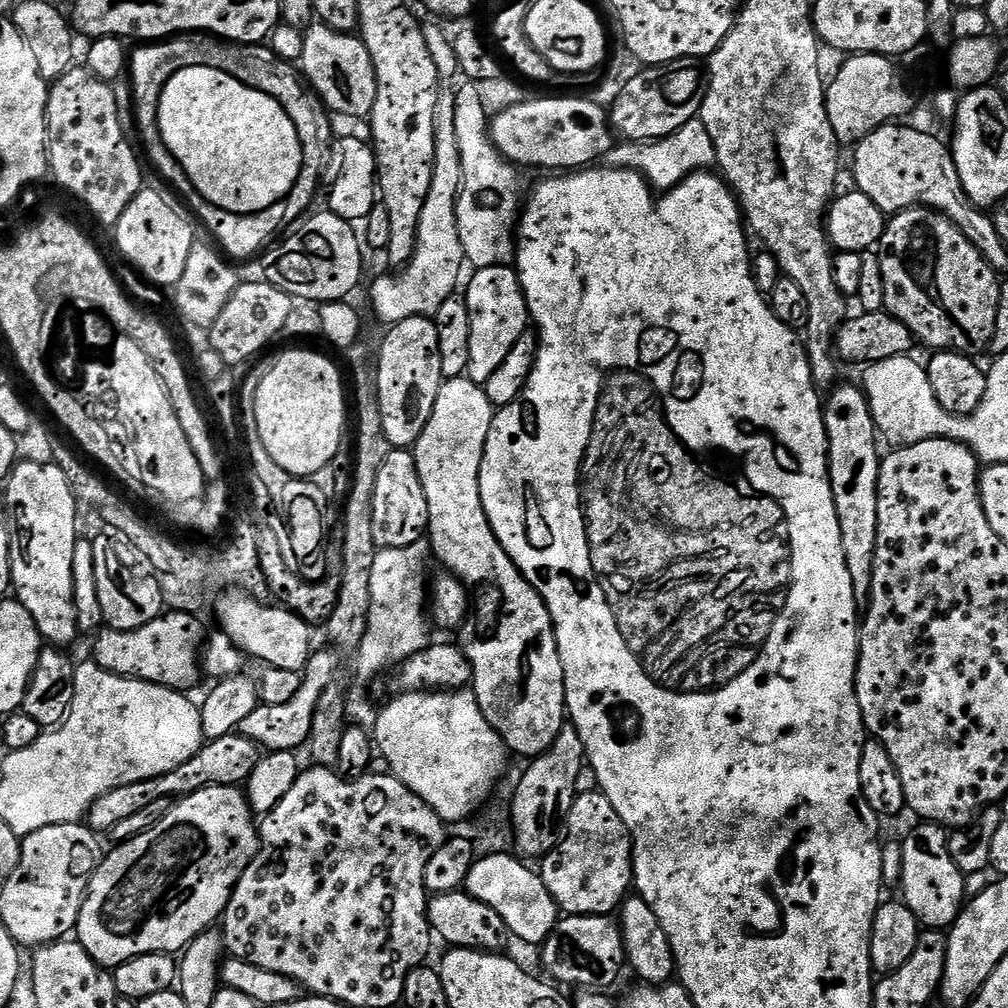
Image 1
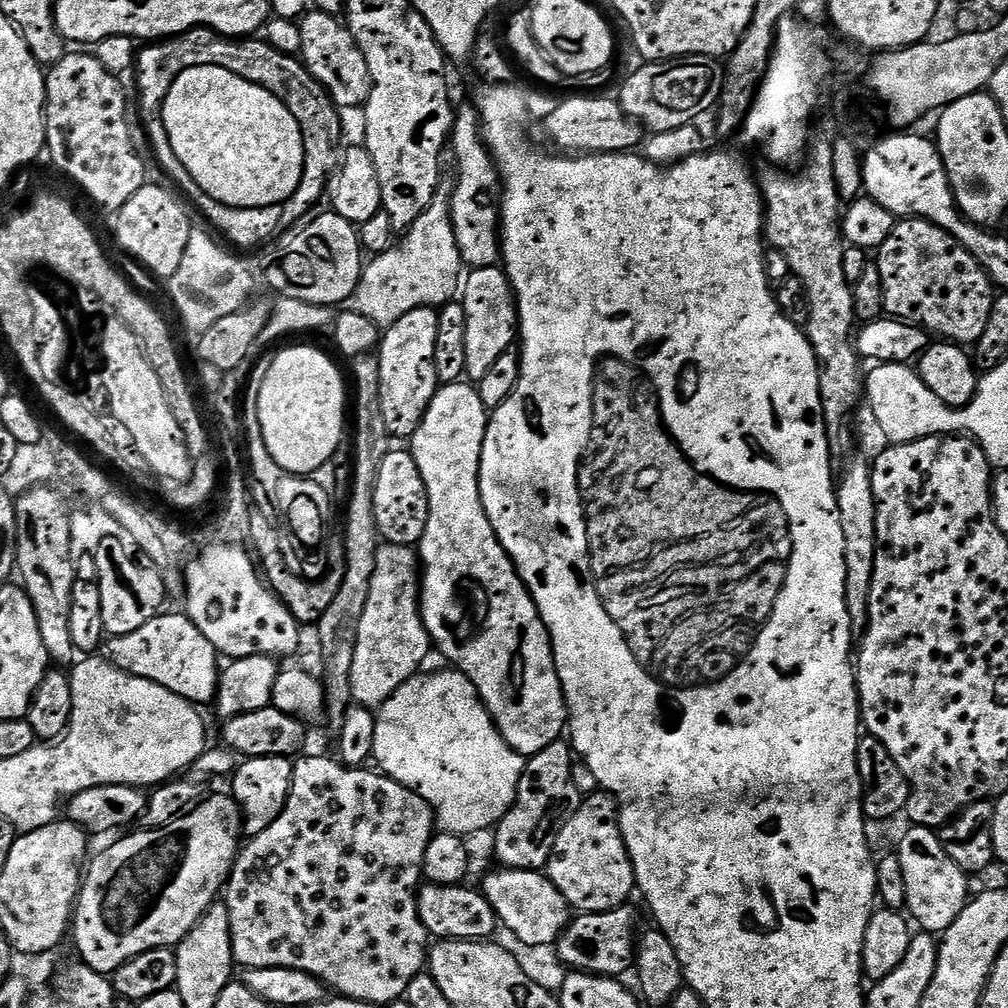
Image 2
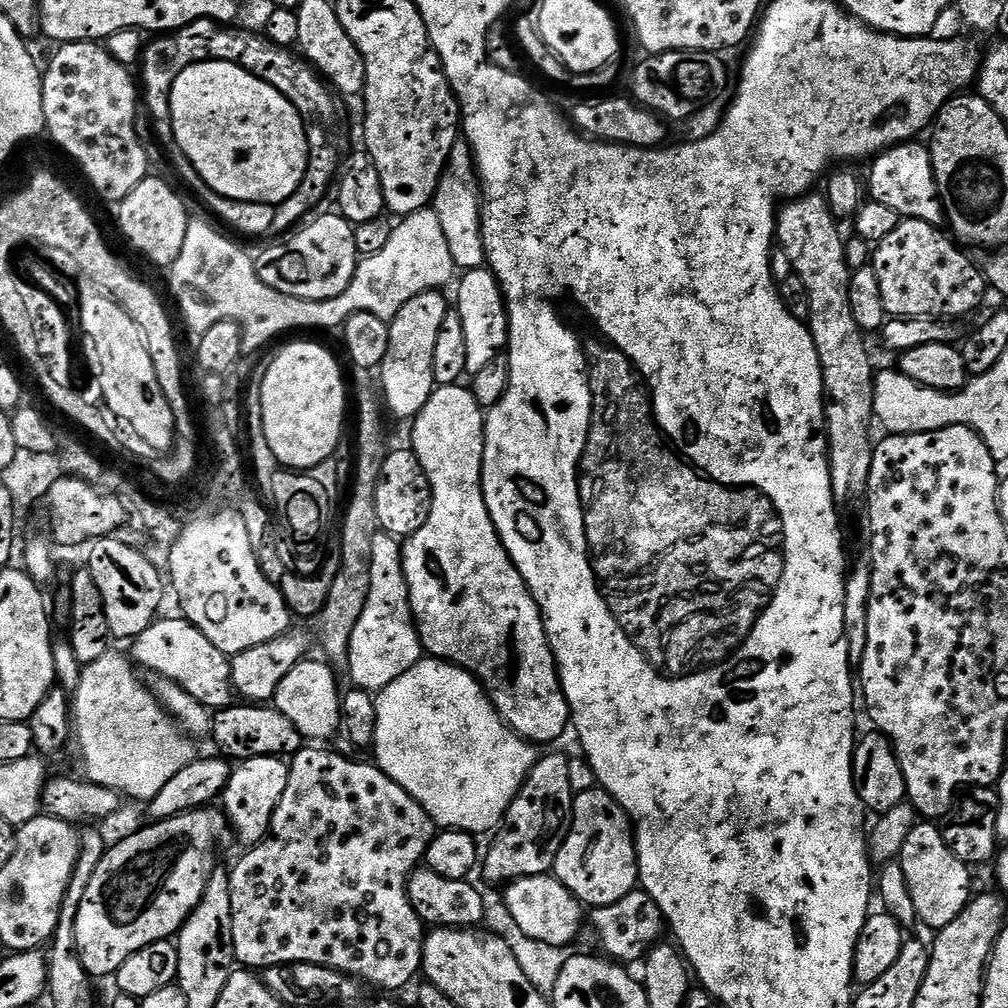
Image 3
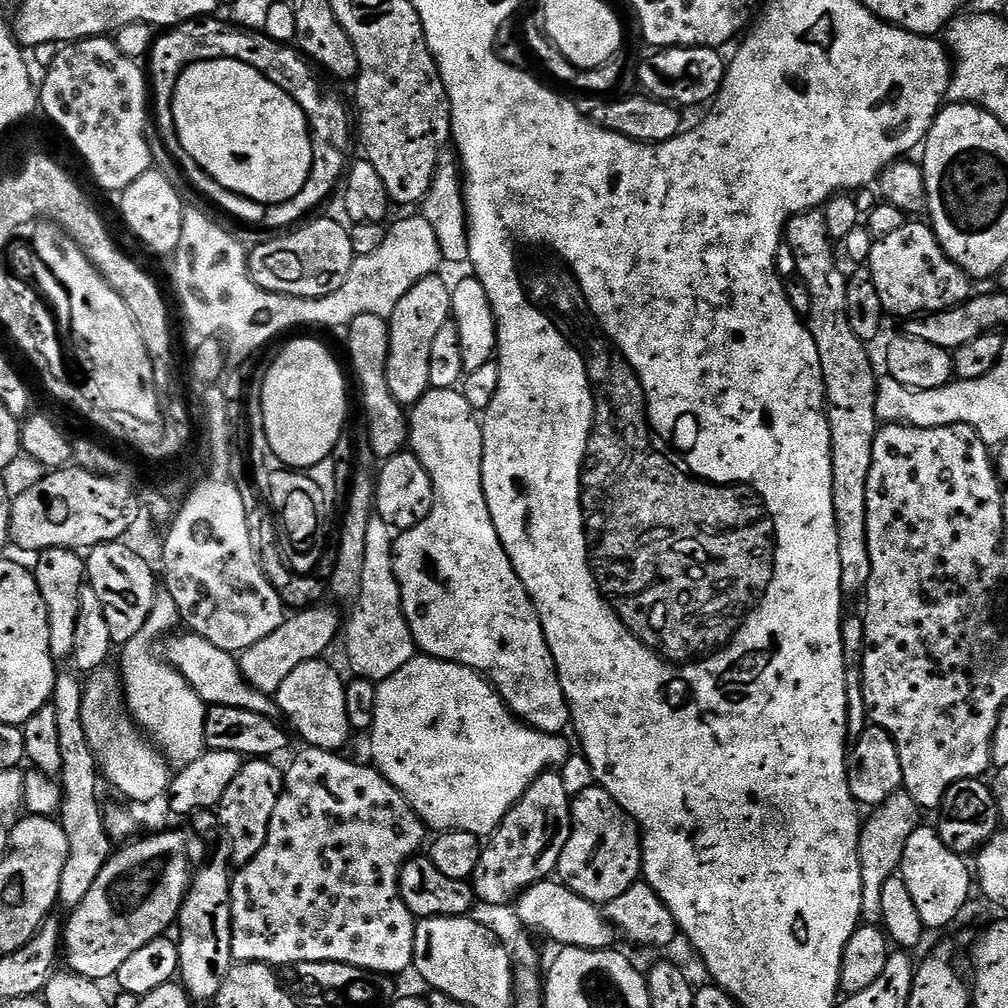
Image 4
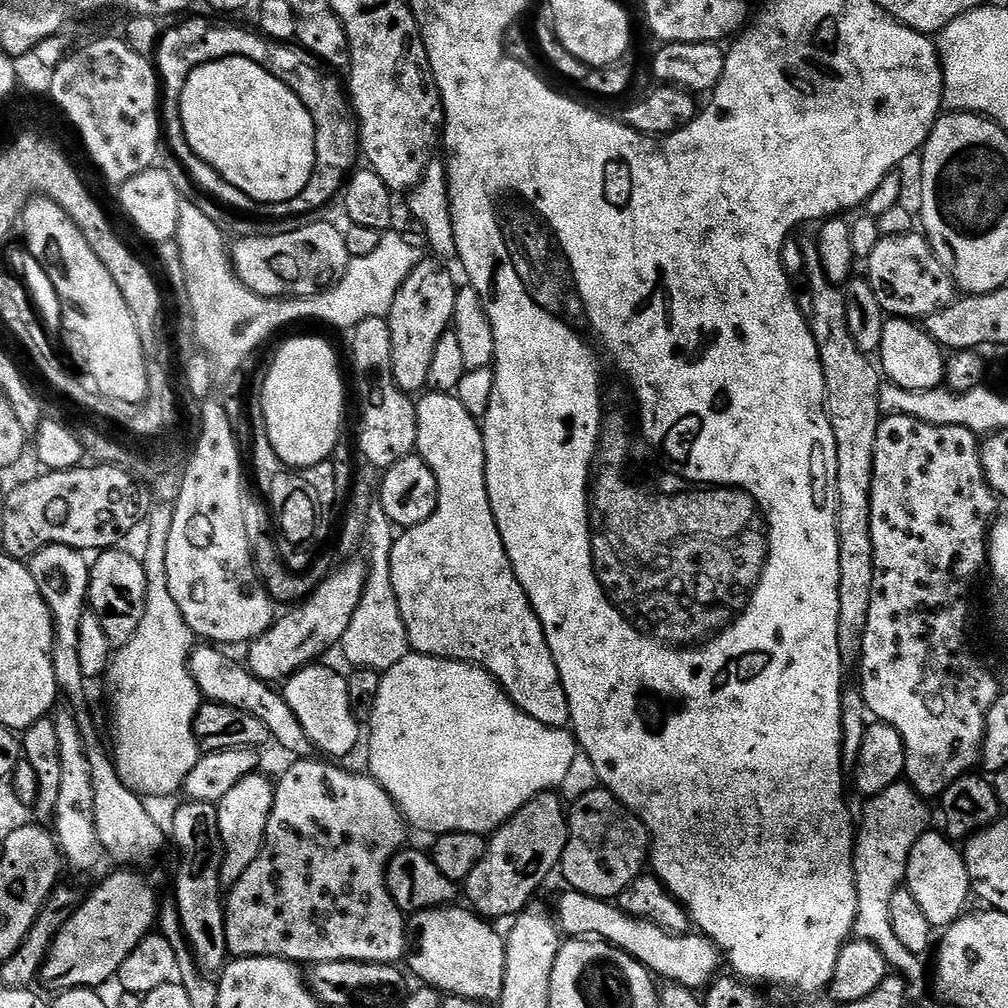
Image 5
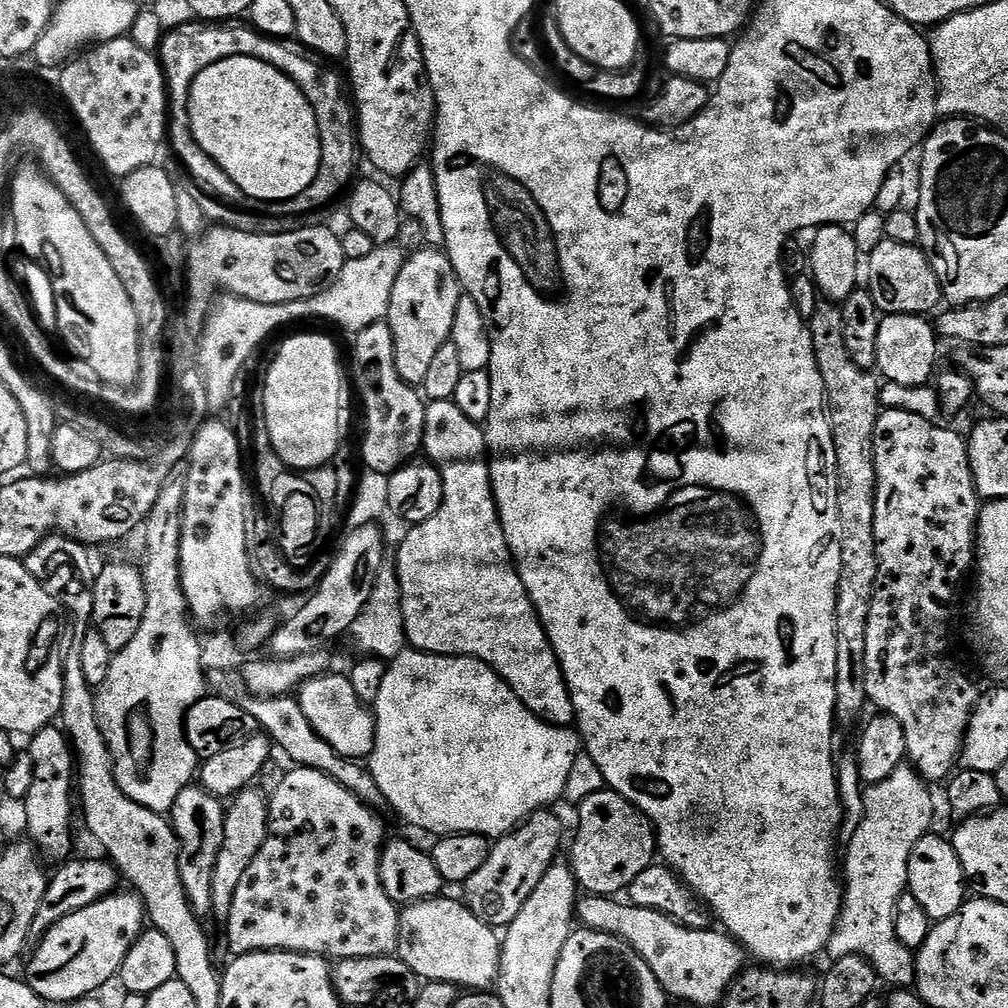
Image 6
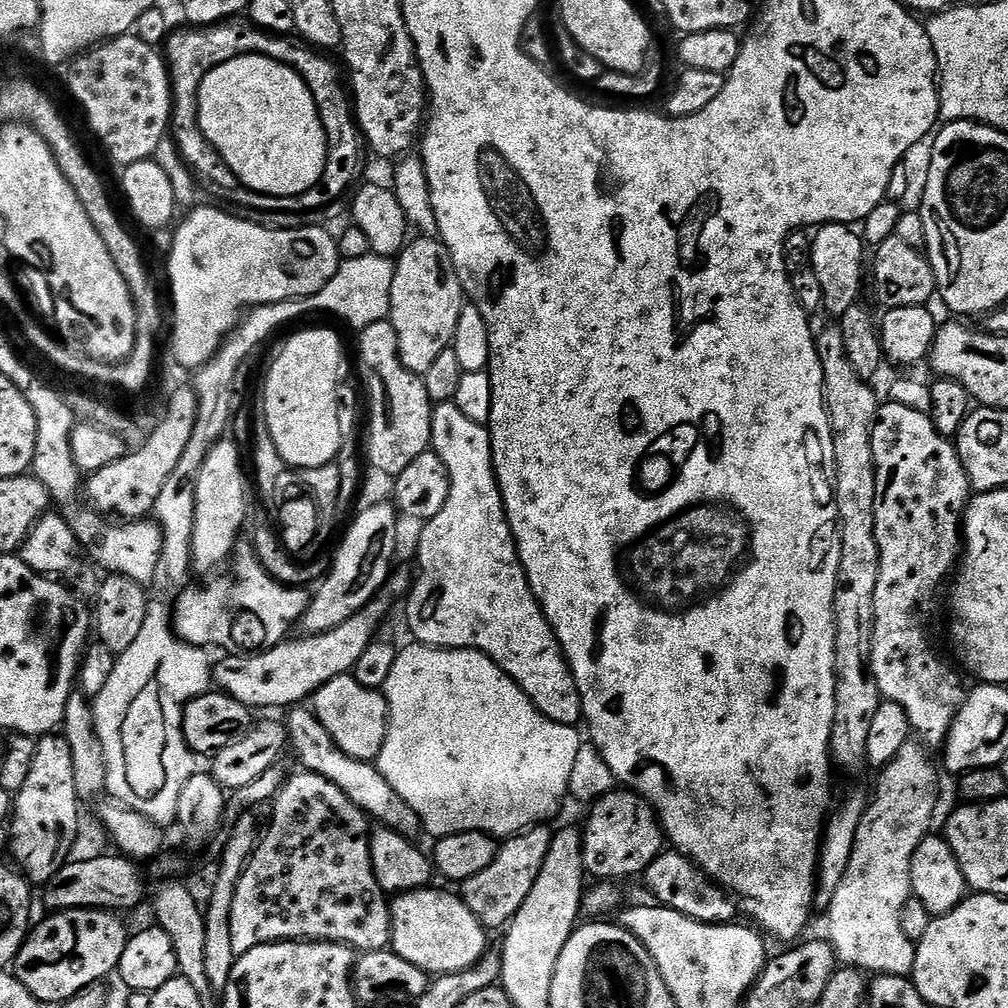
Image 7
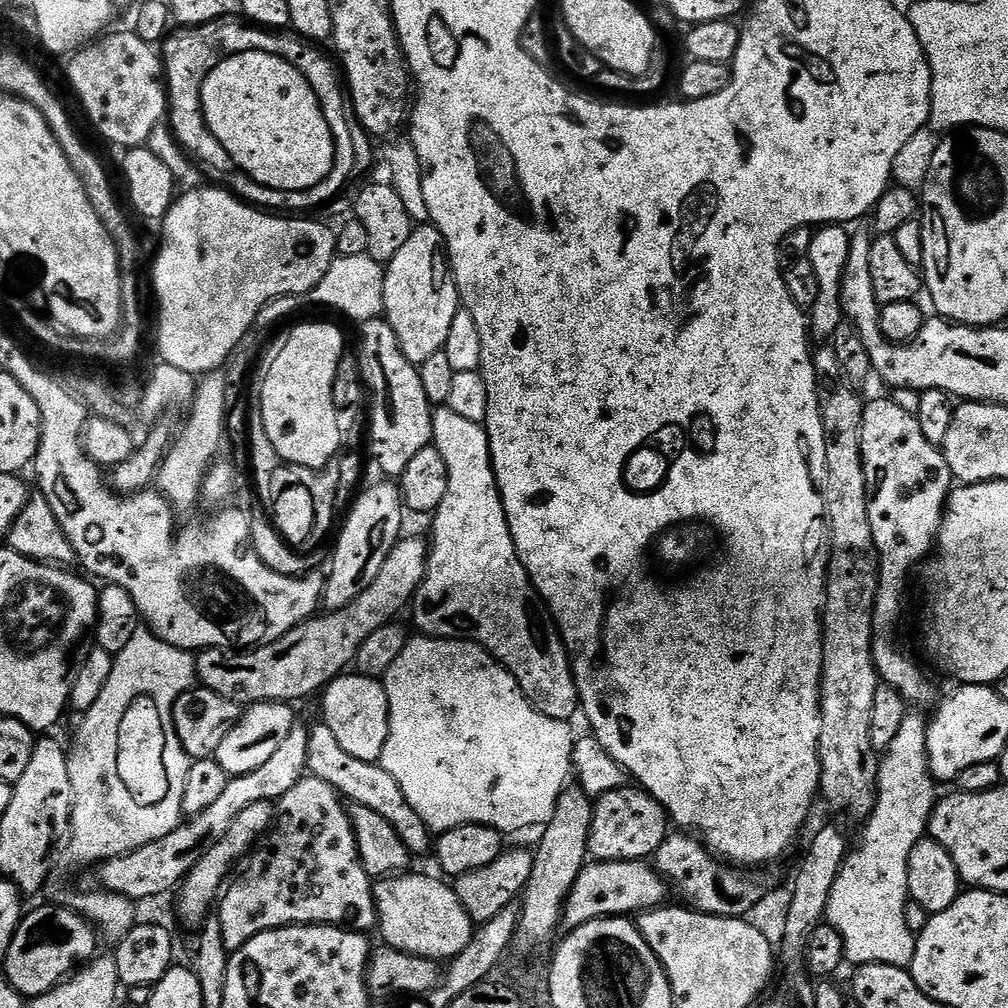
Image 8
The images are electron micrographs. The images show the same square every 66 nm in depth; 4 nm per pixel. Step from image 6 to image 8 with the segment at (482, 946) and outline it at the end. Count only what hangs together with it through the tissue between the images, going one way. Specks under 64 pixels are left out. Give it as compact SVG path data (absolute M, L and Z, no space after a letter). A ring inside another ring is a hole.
M397 874L375 881L372 893L376 899L378 933L385 945L411 956L437 962L451 962L472 941L474 925L458 902L455 887L432 876Z

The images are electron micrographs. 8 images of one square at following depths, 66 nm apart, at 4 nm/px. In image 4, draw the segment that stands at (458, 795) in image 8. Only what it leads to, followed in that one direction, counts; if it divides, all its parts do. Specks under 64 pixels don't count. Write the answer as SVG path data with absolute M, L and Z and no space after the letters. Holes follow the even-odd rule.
M423 654L415 655L396 673L376 684L371 736L371 763L376 771L410 802L425 829L433 828L436 834L469 832L481 838L491 836L529 786L542 773L559 769L570 755L563 735L540 732L516 719L500 693L481 673Z

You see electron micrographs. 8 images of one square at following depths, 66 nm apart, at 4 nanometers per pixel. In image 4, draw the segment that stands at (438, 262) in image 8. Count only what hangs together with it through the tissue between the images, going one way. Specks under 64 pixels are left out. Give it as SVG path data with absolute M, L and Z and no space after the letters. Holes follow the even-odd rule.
M437 274L422 278L410 290L406 290L406 298L394 306L394 314L388 320L390 334L390 350L386 378L390 386L390 394L399 404L411 406L417 404L430 388L430 349L438 329L446 326L452 315L452 290L449 281L443 280L443 275Z

